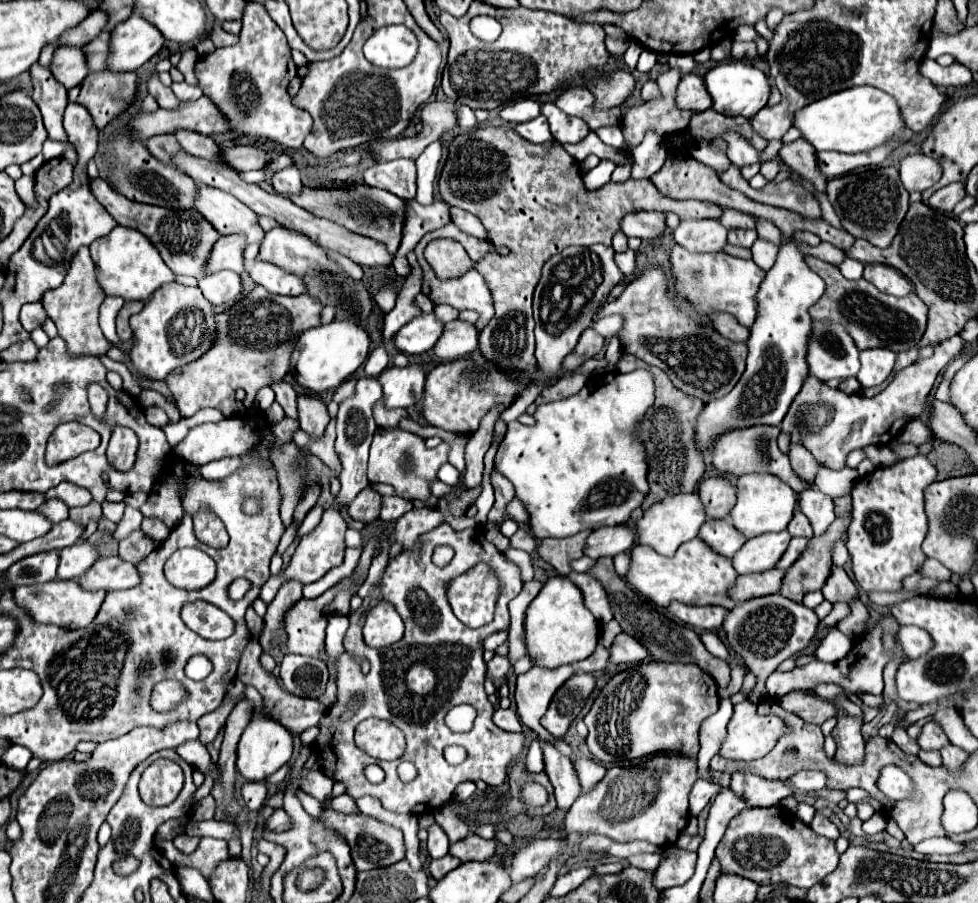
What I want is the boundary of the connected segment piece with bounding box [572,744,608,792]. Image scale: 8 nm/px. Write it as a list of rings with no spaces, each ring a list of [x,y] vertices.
[[[580,744],[576,750],[574,750],[574,758],[572,758],[572,764],[574,764],[574,770],[576,770],[576,776],[578,776],[578,782],[582,786],[582,792],[588,792],[592,790],[604,776],[606,776],[606,766],[596,762],[590,752],[584,748],[584,744]]]

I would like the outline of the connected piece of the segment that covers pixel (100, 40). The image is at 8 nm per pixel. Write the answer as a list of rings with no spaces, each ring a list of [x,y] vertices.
[[[100,32],[100,36],[96,36],[96,40],[92,40],[84,46],[84,56],[88,60],[90,72],[104,70],[104,64],[108,58],[108,40],[110,40],[110,32]]]

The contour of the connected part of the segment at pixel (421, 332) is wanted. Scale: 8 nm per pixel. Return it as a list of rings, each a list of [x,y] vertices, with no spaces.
[[[422,314],[396,332],[394,348],[406,356],[428,352],[438,342],[442,328],[442,322],[438,322],[434,314]]]

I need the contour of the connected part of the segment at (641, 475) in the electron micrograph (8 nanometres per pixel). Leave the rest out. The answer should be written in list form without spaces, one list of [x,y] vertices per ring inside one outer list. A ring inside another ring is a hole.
[[[634,370],[630,374],[606,372],[590,378],[586,386],[570,398],[540,404],[534,426],[524,426],[518,420],[508,426],[494,468],[512,482],[516,498],[528,512],[528,528],[536,538],[566,538],[582,530],[618,526],[630,520],[632,510],[638,508],[648,494],[646,451],[640,448],[640,440],[636,440],[632,432],[640,416],[650,408],[650,396],[654,396],[654,380],[646,370]]]

